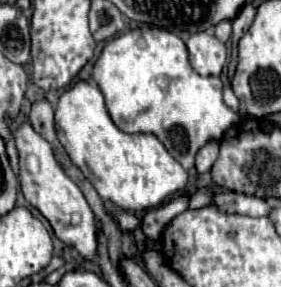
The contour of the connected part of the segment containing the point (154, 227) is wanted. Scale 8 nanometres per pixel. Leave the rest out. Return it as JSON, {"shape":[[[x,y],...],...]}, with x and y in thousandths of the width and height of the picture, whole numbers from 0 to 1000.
{"shape":[[[630,683],[630,690],[616,690],[609,704],[594,704],[587,718],[530,732],[530,739],[516,746],[516,760],[502,767],[509,808],[516,808],[537,836],[566,836],[573,815],[580,815],[580,801],[587,801],[587,787],[594,787],[630,746],[644,746],[644,739],[665,732],[665,704],[673,704],[673,690]]]}

